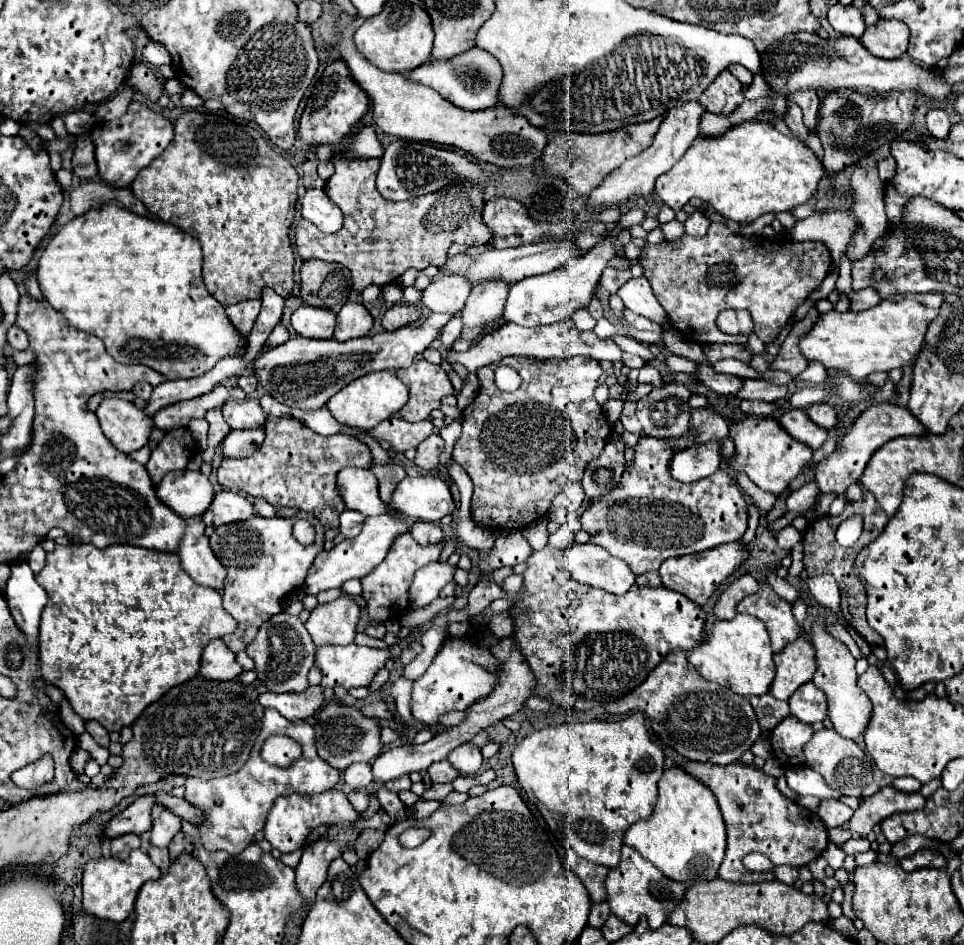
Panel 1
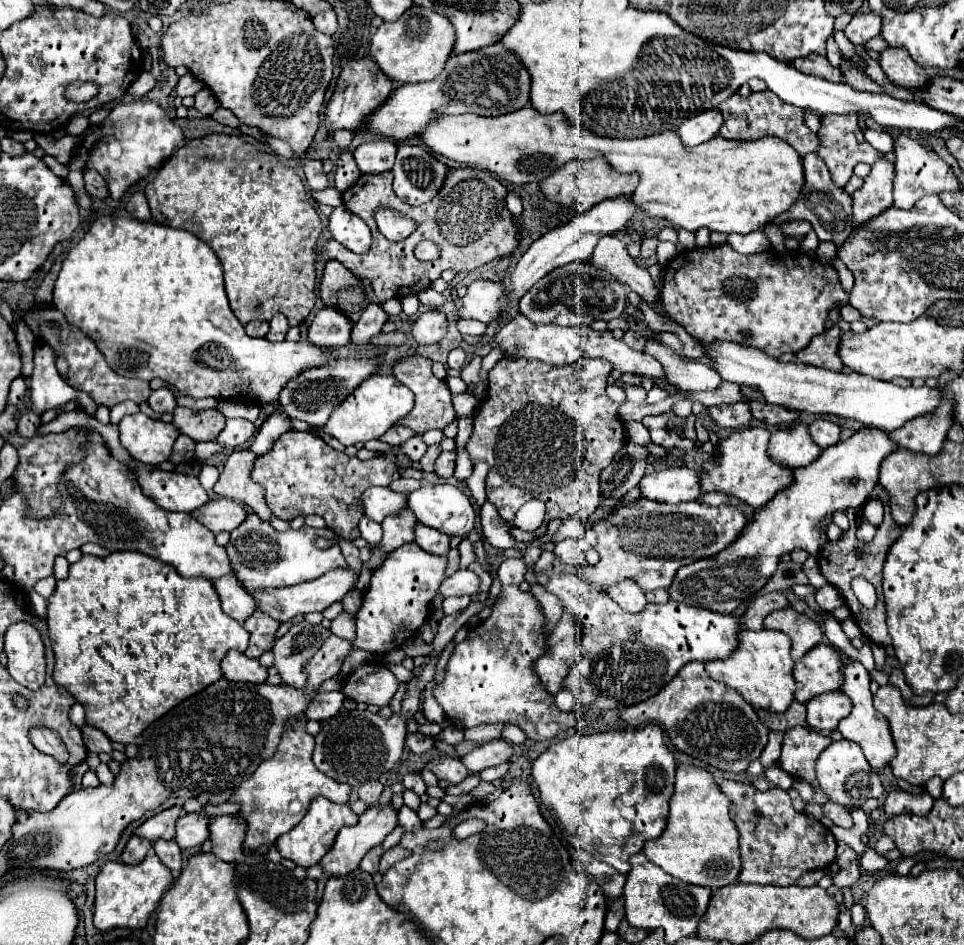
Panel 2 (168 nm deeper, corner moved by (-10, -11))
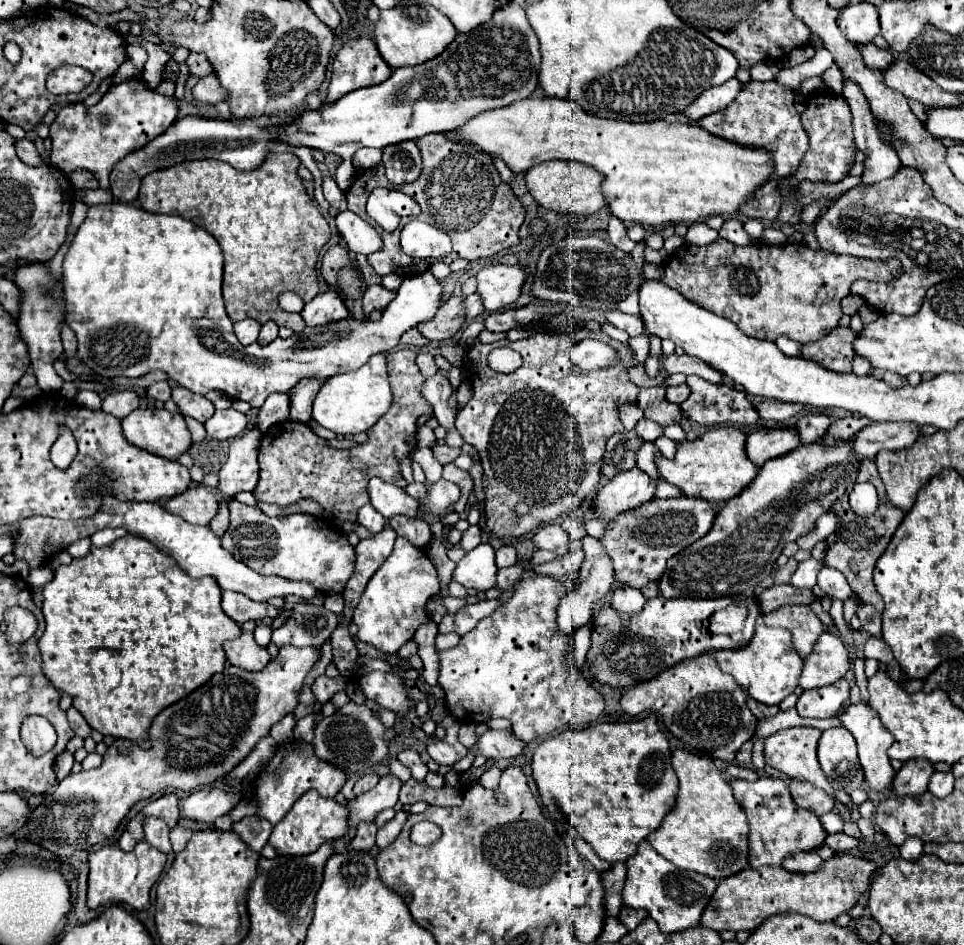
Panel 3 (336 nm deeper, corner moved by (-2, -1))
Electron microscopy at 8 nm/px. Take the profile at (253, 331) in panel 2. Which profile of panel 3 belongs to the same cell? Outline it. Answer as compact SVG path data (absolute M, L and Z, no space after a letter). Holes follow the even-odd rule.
M244 319L234 323L234 335L242 345L254 343L258 339L258 333L260 333L260 323L256 319Z

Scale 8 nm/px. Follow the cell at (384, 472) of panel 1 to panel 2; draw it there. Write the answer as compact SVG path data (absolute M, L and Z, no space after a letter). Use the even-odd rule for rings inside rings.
M404 509L400 517L386 517L386 521L382 523L384 537L380 541L380 549L382 549L384 557L388 557L400 545L414 541L412 529L414 529L416 523L418 521L416 521L416 517L410 509Z

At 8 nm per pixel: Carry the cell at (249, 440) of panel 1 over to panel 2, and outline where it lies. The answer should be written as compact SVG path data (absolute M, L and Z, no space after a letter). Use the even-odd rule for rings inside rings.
M274 411L272 415L266 417L266 421L262 423L262 427L258 429L250 449L256 453L256 455L264 455L268 453L268 449L272 449L274 441L282 435L290 431L290 419L284 411Z

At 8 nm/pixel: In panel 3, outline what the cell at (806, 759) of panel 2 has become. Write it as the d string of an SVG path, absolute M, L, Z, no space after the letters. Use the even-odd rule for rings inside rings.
M790 727L790 729L782 729L782 731L774 733L774 735L770 735L766 739L766 743L764 743L766 765L770 765L774 769L780 769L782 773L786 773L792 779L812 783L814 787L824 789L828 795L834 795L834 789L828 783L828 779L824 777L824 773L820 769L820 763L816 759L816 745L818 745L820 735L822 735L822 731L814 729L814 727Z

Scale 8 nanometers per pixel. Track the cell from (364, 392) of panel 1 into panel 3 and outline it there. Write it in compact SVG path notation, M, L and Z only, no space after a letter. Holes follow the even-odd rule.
M374 355L368 363L356 371L348 371L344 375L336 375L326 379L322 389L314 399L312 419L322 427L334 431L336 435L358 435L368 431L392 405L392 387L388 383L386 371L386 355Z

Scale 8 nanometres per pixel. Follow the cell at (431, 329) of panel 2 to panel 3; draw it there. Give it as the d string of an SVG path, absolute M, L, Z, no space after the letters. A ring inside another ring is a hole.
M450 297L442 302L431 321L420 323L418 329L430 341L447 340L464 325L464 305L460 297Z

